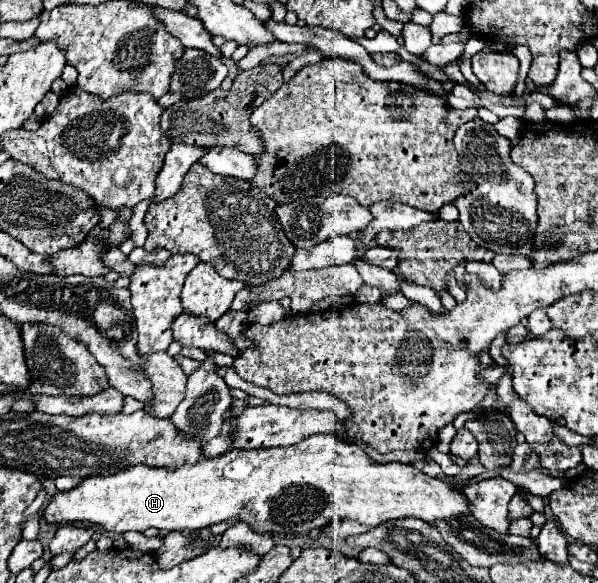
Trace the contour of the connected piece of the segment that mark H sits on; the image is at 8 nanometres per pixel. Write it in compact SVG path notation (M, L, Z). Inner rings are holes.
M311 435L291 447L271 447L255 451L229 451L215 459L201 457L195 465L181 465L179 469L159 469L135 465L107 477L83 479L75 489L57 493L47 505L45 519L49 523L89 521L101 525L105 531L127 533L157 527L159 531L197 531L213 523L247 523L257 533L307 533L315 527L325 527L335 517L355 519L365 525L381 525L389 519L415 517L423 521L449 519L453 515L469 513L467 499L455 491L451 483L429 477L413 465L377 463L361 447L339 439L337 435Z

